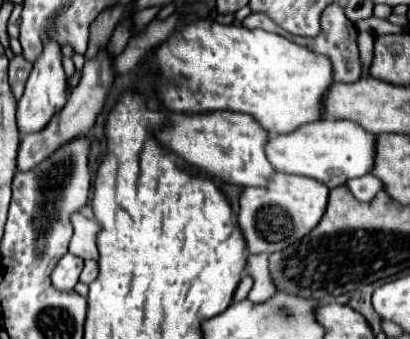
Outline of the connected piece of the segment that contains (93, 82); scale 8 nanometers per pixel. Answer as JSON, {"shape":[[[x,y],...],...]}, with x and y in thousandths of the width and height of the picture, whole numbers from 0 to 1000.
{"shape":[[[246,147],[227,177],[207,183],[202,218],[198,218],[198,236],[193,236],[188,260],[178,260],[178,271],[173,271],[159,319],[144,336],[134,336],[134,348],[124,348],[124,360],[115,366],[115,378],[100,383],[100,389],[90,389],[90,395],[71,395],[71,401],[51,407],[46,448],[41,448],[41,507],[80,501],[95,478],[105,478],[105,466],[120,466],[159,419],[173,419],[173,413],[188,413],[188,407],[207,401],[222,383],[237,336],[251,319],[251,301],[256,301],[256,283],[261,283],[261,265],[266,265],[271,242],[276,242],[271,177]]]}

